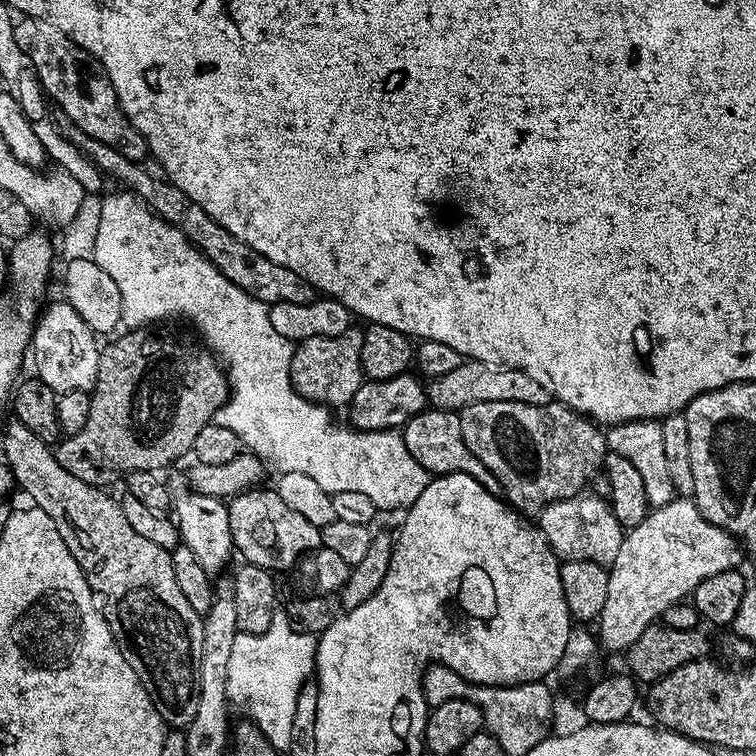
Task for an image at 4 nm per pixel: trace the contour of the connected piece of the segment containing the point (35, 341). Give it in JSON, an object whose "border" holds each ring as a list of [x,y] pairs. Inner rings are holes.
{"border":[[[57,300],[57,304],[52,304],[49,308],[47,305],[39,313],[32,330],[30,360],[36,363],[35,375],[58,394],[70,391],[91,393],[98,378],[102,351],[101,345],[96,345],[97,333],[86,326],[86,322],[82,322],[78,310],[74,310],[74,306],[70,306],[67,300]]]}

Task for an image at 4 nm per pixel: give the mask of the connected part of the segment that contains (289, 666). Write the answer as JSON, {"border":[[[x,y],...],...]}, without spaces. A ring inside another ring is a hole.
{"border":[[[278,614],[274,618],[274,622],[270,622],[270,630],[266,630],[262,634],[246,634],[240,632],[234,638],[234,647],[230,653],[230,670],[228,671],[228,699],[233,705],[236,704],[244,711],[243,715],[252,723],[258,726],[258,730],[262,730],[262,734],[266,734],[266,738],[270,742],[270,746],[274,746],[282,754],[287,753],[292,735],[294,734],[294,706],[298,703],[298,692],[302,690],[304,684],[309,683],[310,677],[313,675],[316,666],[316,642],[317,637],[311,636],[309,632],[298,632],[293,628],[292,623],[288,621],[287,615]]]}

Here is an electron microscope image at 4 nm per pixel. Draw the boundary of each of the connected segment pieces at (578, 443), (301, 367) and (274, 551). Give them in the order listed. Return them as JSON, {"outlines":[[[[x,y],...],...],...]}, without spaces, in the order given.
{"outlines":[[[[478,402],[471,404],[465,408],[459,409],[460,421],[462,422],[462,438],[468,447],[468,456],[476,459],[494,479],[500,483],[499,491],[502,493],[503,499],[507,501],[511,507],[515,508],[521,514],[539,514],[546,506],[550,506],[554,502],[558,502],[562,498],[570,498],[577,496],[578,493],[585,491],[588,479],[592,475],[599,473],[604,466],[604,457],[608,452],[608,441],[605,433],[589,417],[583,416],[581,412],[574,412],[565,404],[553,402],[550,404],[539,404],[538,406],[530,406],[526,402]]],[[[349,326],[341,336],[306,338],[295,345],[290,371],[296,392],[317,406],[347,406],[366,377],[362,370],[363,331]]],[[[256,486],[239,496],[231,497],[227,505],[230,530],[233,536],[233,549],[244,555],[243,559],[254,566],[262,566],[273,574],[281,574],[287,568],[295,569],[302,557],[321,547],[320,529],[302,514],[297,514],[278,498],[275,490]]]]}

